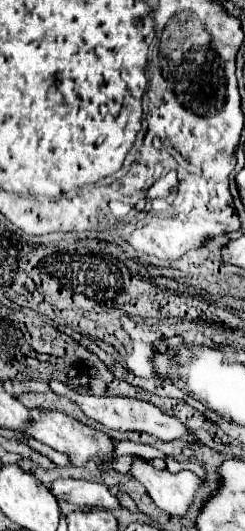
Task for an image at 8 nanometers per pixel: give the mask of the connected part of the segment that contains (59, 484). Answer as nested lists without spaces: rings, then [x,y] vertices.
[[[57,479],[53,483],[53,495],[59,501],[75,503],[81,509],[97,509],[103,507],[107,511],[123,509],[119,499],[107,491],[105,485],[93,481],[79,481],[79,479]]]

